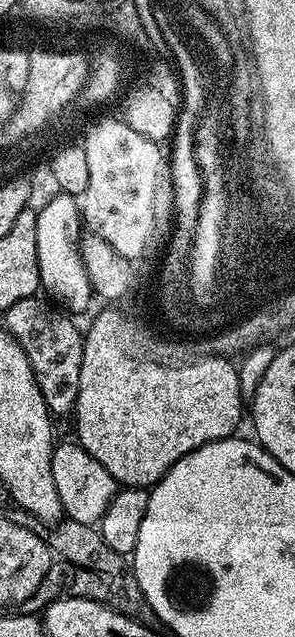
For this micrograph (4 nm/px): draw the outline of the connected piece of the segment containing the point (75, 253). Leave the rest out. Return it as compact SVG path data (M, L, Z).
M58 192L56 196L51 198L45 206L40 206L37 209L37 222L39 223L39 231L37 233L39 279L41 280L41 289L44 296L50 302L56 303L62 310L68 311L70 314L78 315L77 313L83 312L88 307L89 300L94 300L95 297L91 283L87 279L87 269L83 267L83 259L81 258L81 246L79 244L83 225L81 211L76 196L69 196L62 192Z

